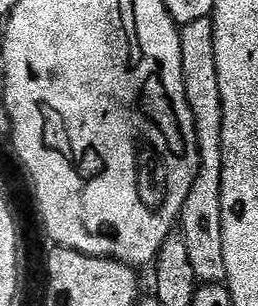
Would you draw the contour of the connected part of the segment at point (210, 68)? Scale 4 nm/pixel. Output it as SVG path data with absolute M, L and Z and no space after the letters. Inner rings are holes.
M212 17L195 20L191 24L180 27L180 31L185 95L193 113L193 123L197 129L197 147L199 148L201 163L199 164L199 172L195 176L195 184L191 184L191 192L181 209L179 234L185 241L187 255L190 256L196 281L201 284L221 284L225 280L223 240L221 236L221 129L223 128L223 108L219 96L219 78L215 68Z

